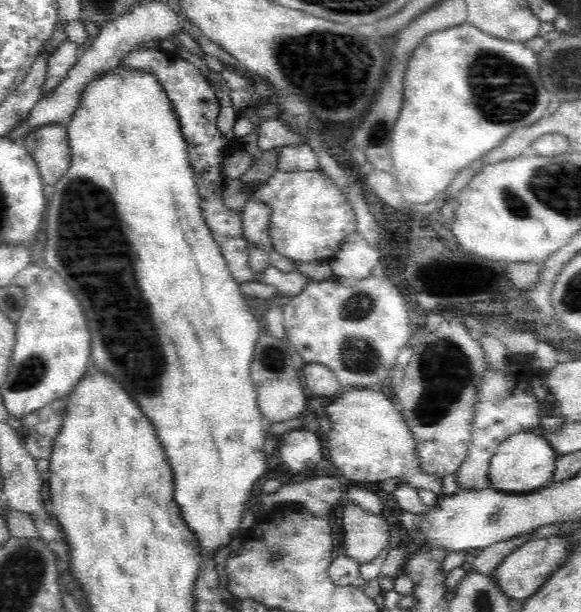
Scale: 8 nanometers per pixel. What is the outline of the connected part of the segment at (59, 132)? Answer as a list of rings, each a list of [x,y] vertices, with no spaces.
[[[49,124],[39,126],[22,138],[46,186],[54,186],[70,168],[71,152],[67,132],[67,125]]]

